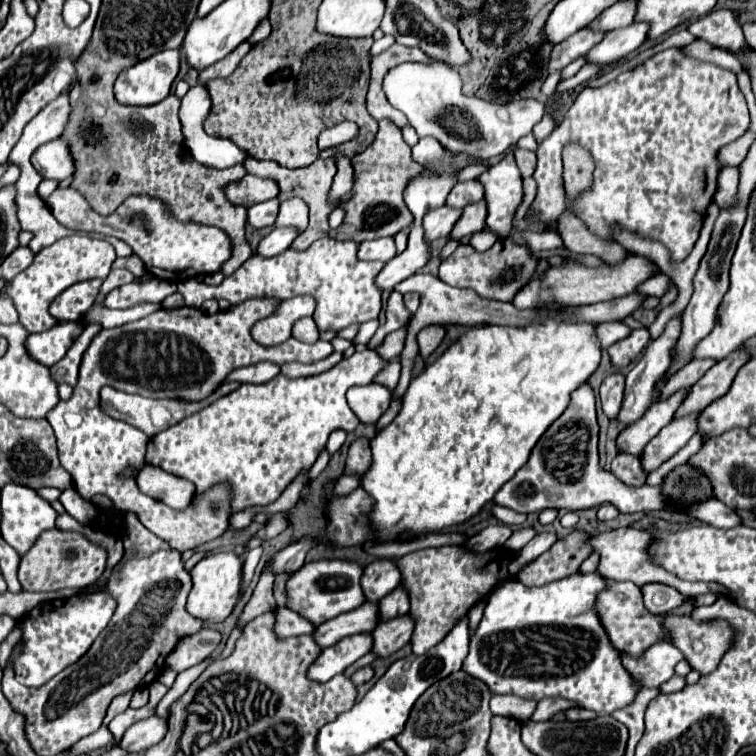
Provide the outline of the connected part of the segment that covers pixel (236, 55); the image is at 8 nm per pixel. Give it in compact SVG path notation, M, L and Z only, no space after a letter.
M243 42L237 50L233 50L233 54L229 54L225 60L219 60L219 62L215 62L213 66L209 66L207 70L203 70L201 72L201 76L199 76L199 84L203 86L209 78L225 78L225 76L229 76L233 70L235 70L235 66L241 62L241 58L247 54L251 50L251 44L249 42Z

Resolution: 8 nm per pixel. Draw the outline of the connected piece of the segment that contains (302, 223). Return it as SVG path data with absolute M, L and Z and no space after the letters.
M287 198L281 202L281 210L277 216L277 226L297 226L301 232L307 228L307 212L303 200L299 198Z

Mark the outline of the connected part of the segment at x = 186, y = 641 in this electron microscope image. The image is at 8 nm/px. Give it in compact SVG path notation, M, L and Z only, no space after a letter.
M203 628L197 634L183 638L175 646L173 654L169 654L169 658L167 658L167 666L173 668L175 672L187 670L187 668L195 666L197 662L205 660L207 656L211 656L219 644L221 644L221 634L217 630Z

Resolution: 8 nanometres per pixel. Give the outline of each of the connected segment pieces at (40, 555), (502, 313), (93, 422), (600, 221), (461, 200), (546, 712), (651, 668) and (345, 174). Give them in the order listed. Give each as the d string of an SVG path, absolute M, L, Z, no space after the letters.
M63 530L43 532L33 548L21 558L19 582L29 592L51 592L61 588L85 588L93 584L105 570L107 550L87 538L65 538Z
M413 274L413 278L407 278L405 282L399 282L395 286L397 292L405 294L405 292L419 292L421 294L421 306L419 310L413 314L411 322L409 322L409 330L407 330L407 338L405 338L405 348L401 352L401 378L393 390L393 398L403 398L403 394L409 388L411 382L411 372L413 372L413 364L417 358L419 346L417 344L417 332L423 326L429 324L463 324L463 326L477 326L477 324L503 324L503 326L523 326L527 322L533 320L535 314L531 314L531 310L517 310L513 304L509 302L497 302L497 300L489 300L489 298L481 298L479 294L475 294L473 290L461 290L461 288L449 288L445 282L441 282L439 278L431 276L431 274Z
M253 298L253 300L245 300L239 302L235 306L231 306L225 312L215 312L215 314L205 314L197 308L163 308L143 320L137 322L129 322L111 330L101 330L89 350L83 356L81 368L79 368L79 382L73 388L73 398L71 400L61 400L53 410L49 410L49 424L55 430L57 436L57 446L59 446L59 460L61 466L71 474L73 478L73 486L79 492L81 498L85 498L87 502L97 496L97 494L105 494L111 500L111 510L105 510L99 506L99 516L93 522L93 528L105 532L105 534L119 535L124 528L124 516L127 512L133 512L139 522L151 530L153 534L167 534L167 536L159 536L165 542L169 542L175 550L185 552L191 548L197 548L209 540L215 540L217 536L221 536L227 528L229 528L229 520L231 520L231 492L229 492L229 484L217 484L209 490L205 490L203 494L195 496L191 506L187 506L185 510L173 510L169 506L165 506L163 502L157 502L153 498L149 498L147 494L143 494L137 488L137 476L125 476L125 470L135 470L139 472L145 466L145 448L149 438L121 422L121 420L113 420L111 416L107 416L100 408L100 390L103 386L115 386L119 390L131 392L131 394L141 394L141 396L153 396L153 398L171 398L171 400L187 400L187 402L199 402L203 398L207 398L209 394L215 392L215 388L235 370L235 368L243 368L243 366L251 366L257 362L275 362L275 364L283 364L283 362L317 362L327 358L333 352L331 342L325 340L317 340L314 344L303 344L295 338L285 340L283 344L273 347L261 346L257 342L253 342L249 330L255 322L269 318L277 306L281 304L281 300L275 298Z
M681 48L659 52L637 68L619 74L609 84L583 88L579 92L561 124L537 148L537 170L533 178L537 180L539 190L527 216L545 224L565 212L567 200L563 188L561 150L567 142L577 142L591 152L597 166L591 190L573 202L579 218L587 222L591 232L611 240L611 224L617 222L625 230L663 242L671 250L673 260L683 260L693 250L707 216L707 208L717 192L717 176L723 168L717 154L723 146L741 138L749 124L749 110L731 70L687 56Z
M477 180L459 182L459 184L451 190L447 204L453 206L453 208L465 208L467 204L473 204L473 202L481 200L481 198L483 198L483 192L485 192L485 188L483 188L483 184L477 182Z
M545 698L538 702L531 720L535 722L550 720L556 713L571 708L578 708L578 705L564 698Z
M667 642L649 646L641 656L631 656L629 652L621 652L619 656L625 670L641 682L643 688L659 688L675 674L675 664L683 660L683 654Z
M335 154L335 166L337 166L337 174L333 180L333 198L341 198L343 194L347 194L353 188L353 166L351 166L351 158L343 156L343 154Z

